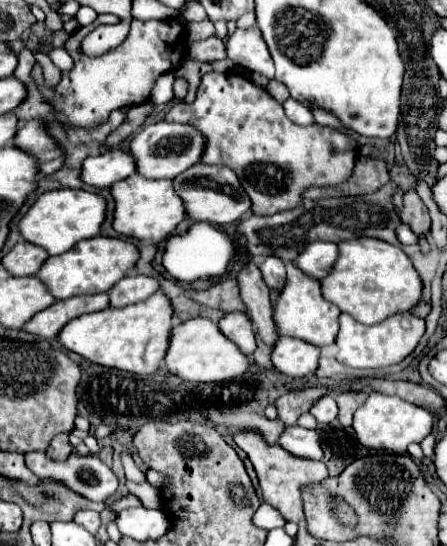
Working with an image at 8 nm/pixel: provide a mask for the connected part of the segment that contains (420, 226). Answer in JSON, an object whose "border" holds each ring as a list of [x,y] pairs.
{"border":[[[409,189],[403,199],[405,199],[405,207],[399,213],[401,221],[409,223],[409,227],[417,235],[425,235],[429,231],[429,225],[431,225],[431,217],[429,217],[427,205],[421,201],[421,197],[417,195],[415,189]]]}

